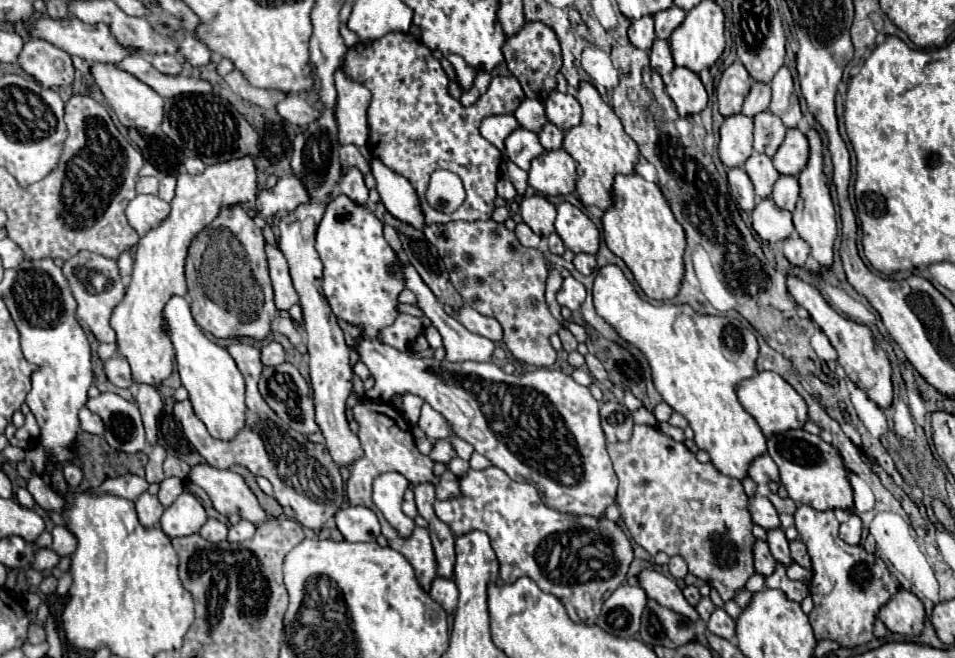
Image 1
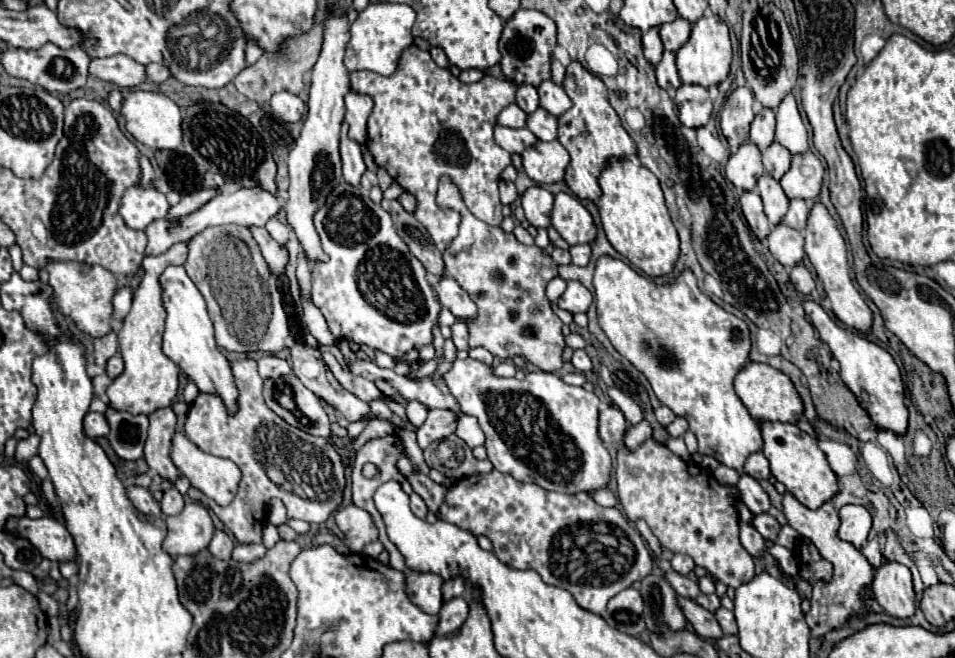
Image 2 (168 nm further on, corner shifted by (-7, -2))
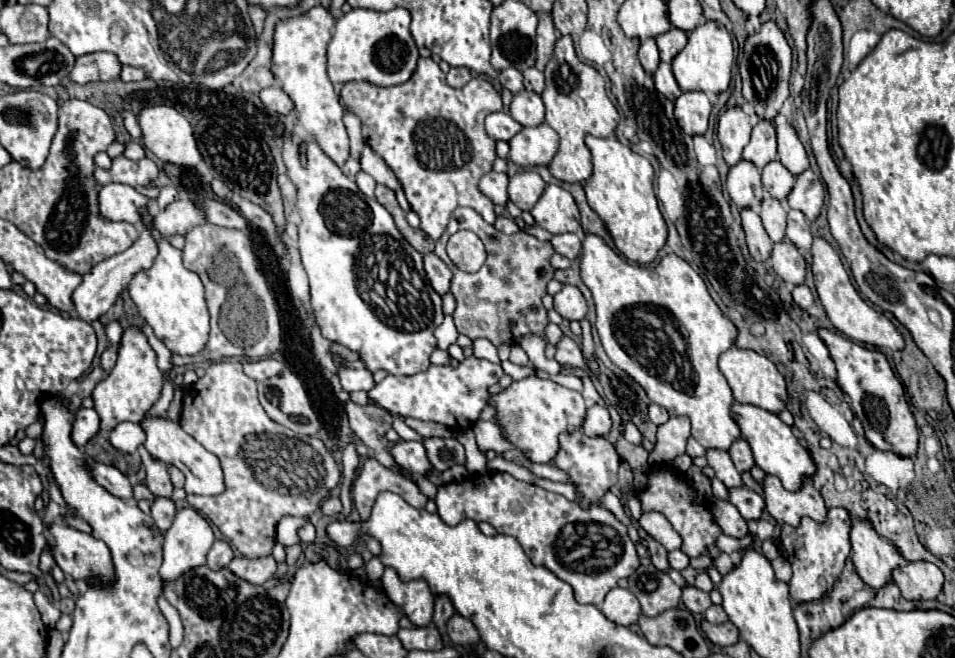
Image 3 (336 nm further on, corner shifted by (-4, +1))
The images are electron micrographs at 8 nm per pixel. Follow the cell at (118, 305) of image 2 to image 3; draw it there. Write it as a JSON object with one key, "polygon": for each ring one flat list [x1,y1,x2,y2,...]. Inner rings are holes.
{"polygon":[[111,320,111,322,107,324,107,340,109,340,111,346,119,346,121,332,123,332,123,328,121,328,121,322,119,322,119,320]]}

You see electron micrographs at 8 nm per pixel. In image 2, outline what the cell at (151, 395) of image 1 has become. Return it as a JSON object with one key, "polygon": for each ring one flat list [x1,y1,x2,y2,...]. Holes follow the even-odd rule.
{"polygon":[[164,407,156,409,152,415,148,415,148,419,150,419,150,429,144,447,144,459,148,467,154,473,158,473,162,479,176,483,180,473,170,461,170,443,176,429,176,415,170,407]]}

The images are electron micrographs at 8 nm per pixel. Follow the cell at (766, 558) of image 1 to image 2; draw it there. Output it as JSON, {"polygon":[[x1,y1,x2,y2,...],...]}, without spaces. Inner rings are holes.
{"polygon":[[740,521,740,543,752,557,760,557,764,553,764,549,766,549,764,537,744,521]]}

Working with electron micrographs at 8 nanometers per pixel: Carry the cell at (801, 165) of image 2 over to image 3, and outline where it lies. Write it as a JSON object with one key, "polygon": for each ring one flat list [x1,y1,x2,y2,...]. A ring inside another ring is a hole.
{"polygon":[[807,168,805,172,801,172,801,176,795,178,795,186,787,196,787,204,801,210,809,220,815,220,823,206,823,196,825,190,819,176,811,168]]}

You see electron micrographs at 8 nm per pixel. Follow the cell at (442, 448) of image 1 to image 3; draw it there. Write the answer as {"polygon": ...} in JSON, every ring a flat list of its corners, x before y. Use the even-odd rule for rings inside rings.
{"polygon":[[415,476,415,484,419,486,419,490,421,490,427,498,435,498,435,494,437,494,437,486,435,486,433,482,429,482,429,480,423,478,423,476]]}

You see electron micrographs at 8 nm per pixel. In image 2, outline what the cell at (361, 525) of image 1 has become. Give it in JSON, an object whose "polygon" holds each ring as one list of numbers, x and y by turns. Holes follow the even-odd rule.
{"polygon":[[350,503,348,507,340,507,334,519,336,525,342,529,342,533,346,535,352,553,360,553,366,543,378,541,372,517,364,509]]}

